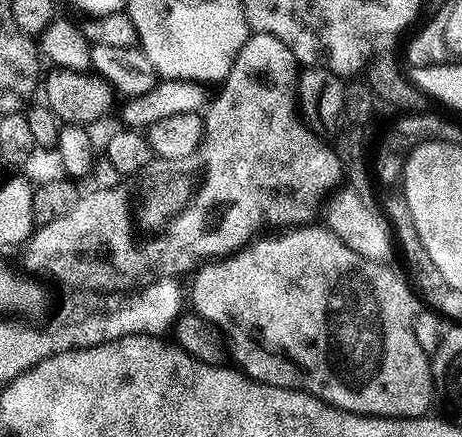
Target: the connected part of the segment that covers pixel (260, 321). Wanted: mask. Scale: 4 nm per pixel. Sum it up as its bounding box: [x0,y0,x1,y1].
[189,227,435,417]

